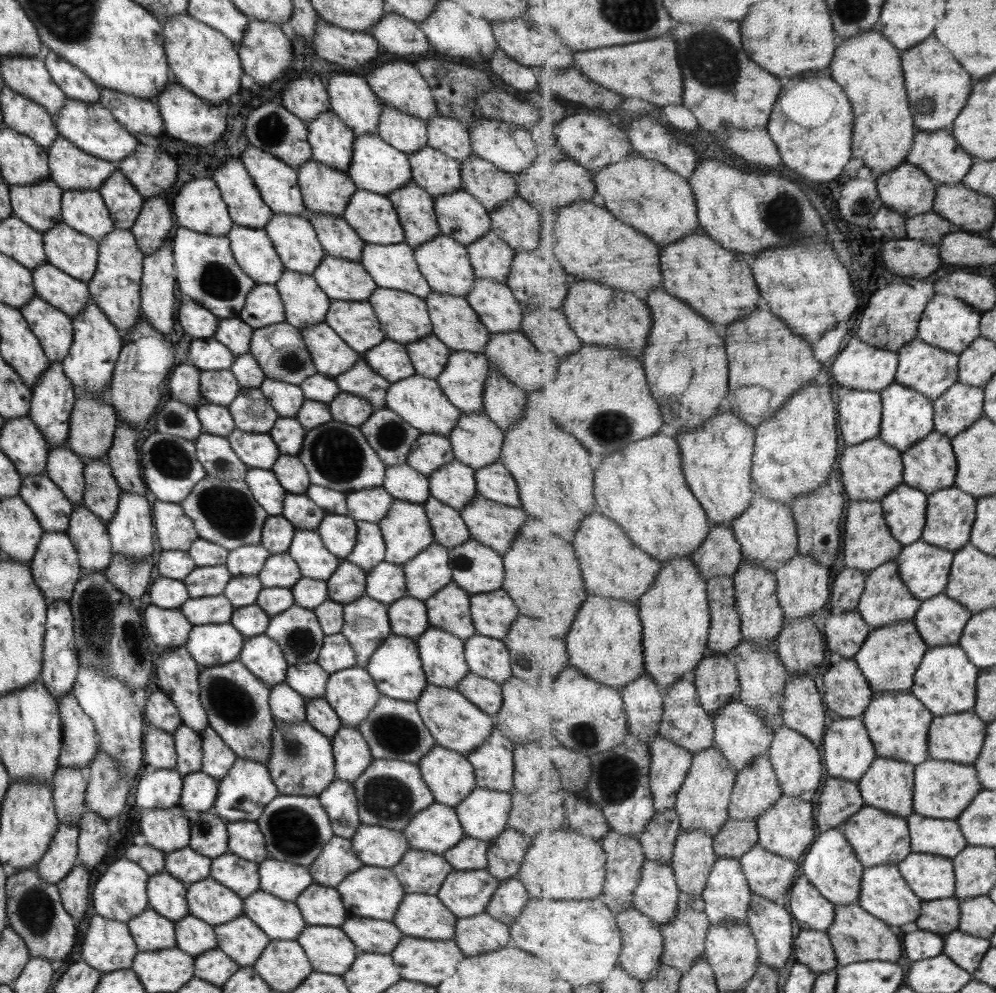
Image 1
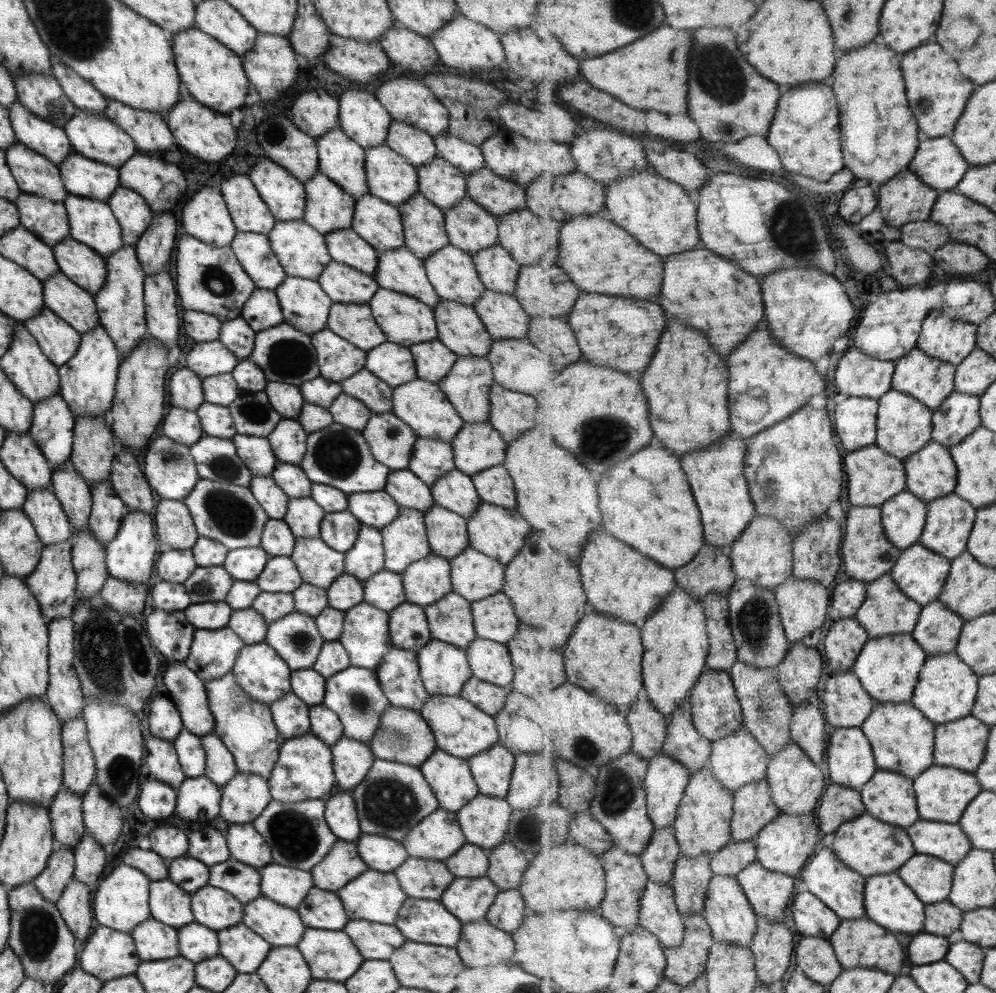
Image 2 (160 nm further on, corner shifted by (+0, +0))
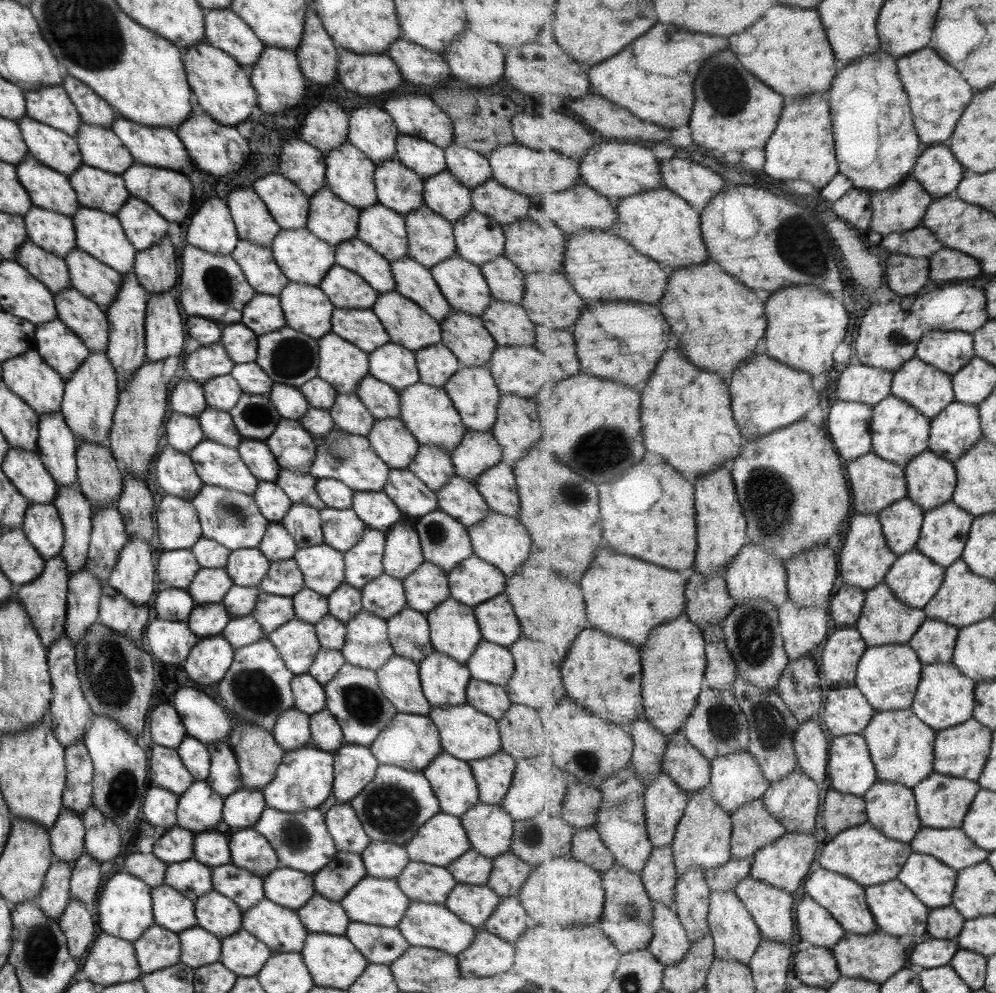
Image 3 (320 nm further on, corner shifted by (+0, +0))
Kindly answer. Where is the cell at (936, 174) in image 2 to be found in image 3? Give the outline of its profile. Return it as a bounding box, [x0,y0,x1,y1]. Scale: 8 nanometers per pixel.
[911,142,968,199]

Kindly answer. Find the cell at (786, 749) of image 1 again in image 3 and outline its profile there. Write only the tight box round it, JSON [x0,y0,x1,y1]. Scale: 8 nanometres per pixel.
[763,766,823,832]

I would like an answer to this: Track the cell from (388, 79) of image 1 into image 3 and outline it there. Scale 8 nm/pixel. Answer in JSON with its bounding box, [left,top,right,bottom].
[381,95,454,149]

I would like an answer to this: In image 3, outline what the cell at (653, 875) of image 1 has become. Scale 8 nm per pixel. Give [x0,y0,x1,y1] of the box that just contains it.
[648,900,693,967]

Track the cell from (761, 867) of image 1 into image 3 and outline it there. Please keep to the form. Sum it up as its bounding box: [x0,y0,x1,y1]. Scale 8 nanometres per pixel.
[735,875,795,943]

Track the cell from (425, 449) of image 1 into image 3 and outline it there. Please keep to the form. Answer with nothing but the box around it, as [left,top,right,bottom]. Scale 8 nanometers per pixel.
[406,446,454,493]

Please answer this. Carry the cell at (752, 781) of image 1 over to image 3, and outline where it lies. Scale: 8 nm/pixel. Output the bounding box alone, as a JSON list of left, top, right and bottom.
[732,798,788,858]

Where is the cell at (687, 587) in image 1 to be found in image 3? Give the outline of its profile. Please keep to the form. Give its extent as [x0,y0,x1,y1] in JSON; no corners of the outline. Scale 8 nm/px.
[642,613,708,736]

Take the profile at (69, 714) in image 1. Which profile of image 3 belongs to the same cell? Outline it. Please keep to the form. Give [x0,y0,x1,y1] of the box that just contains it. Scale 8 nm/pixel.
[62,740,92,816]

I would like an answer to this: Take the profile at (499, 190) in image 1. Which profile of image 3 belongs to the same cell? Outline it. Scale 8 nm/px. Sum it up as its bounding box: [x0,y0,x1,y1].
[470,177,529,227]

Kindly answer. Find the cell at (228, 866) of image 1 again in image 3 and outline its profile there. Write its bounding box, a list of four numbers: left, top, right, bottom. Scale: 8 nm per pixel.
[210,862,264,913]

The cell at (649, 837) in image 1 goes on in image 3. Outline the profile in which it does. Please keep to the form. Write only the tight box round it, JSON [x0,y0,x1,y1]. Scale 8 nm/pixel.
[640,846,679,908]

